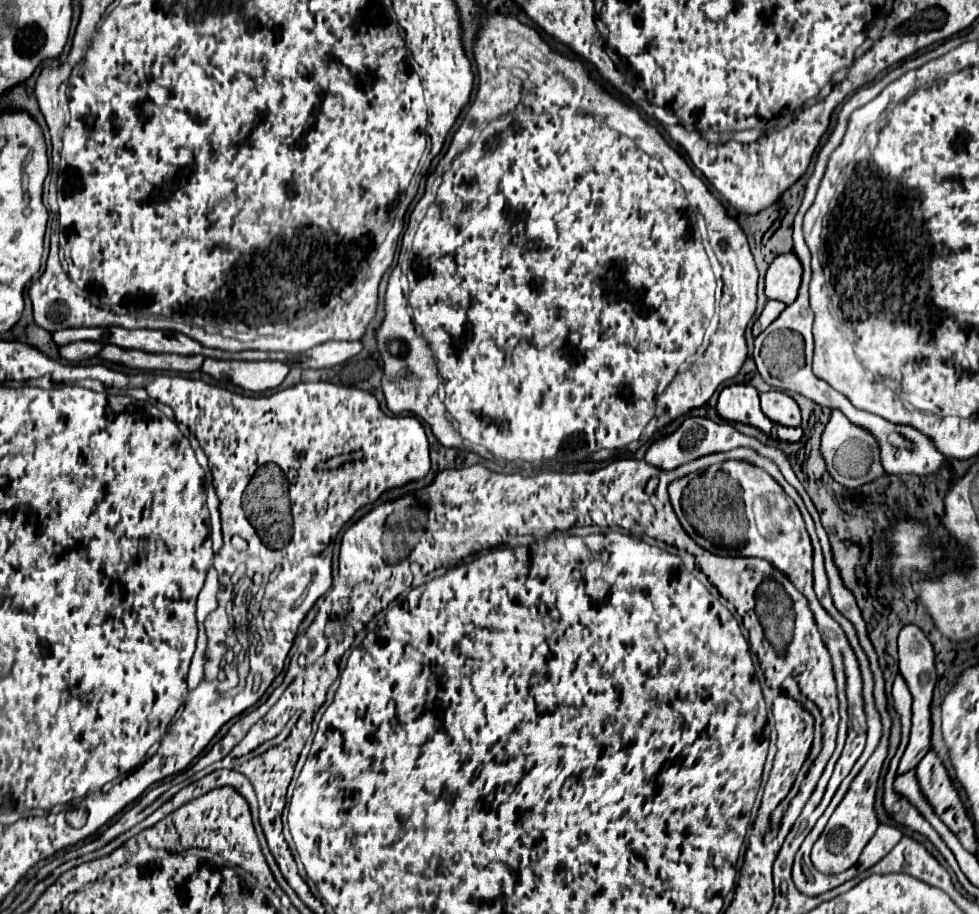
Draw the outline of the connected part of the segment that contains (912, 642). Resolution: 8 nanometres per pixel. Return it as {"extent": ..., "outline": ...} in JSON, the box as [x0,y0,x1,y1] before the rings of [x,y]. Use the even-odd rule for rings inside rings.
{"extent":[898,626,936,774],"outline":[[[904,626],[898,636],[898,654],[900,654],[900,674],[912,694],[912,732],[908,748],[900,760],[898,774],[904,774],[918,766],[918,762],[928,754],[928,732],[932,732],[930,722],[930,702],[932,702],[932,690],[936,684],[936,668],[934,668],[934,650],[930,640],[924,636],[924,632],[918,626]]]}

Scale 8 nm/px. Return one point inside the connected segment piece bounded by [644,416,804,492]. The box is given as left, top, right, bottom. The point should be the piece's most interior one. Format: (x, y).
(697, 437)

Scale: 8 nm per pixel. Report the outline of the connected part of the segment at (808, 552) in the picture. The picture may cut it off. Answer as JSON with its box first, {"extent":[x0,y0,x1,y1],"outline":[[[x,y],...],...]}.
{"extent":[680,460,814,594],"outline":[[[736,460],[714,464],[690,478],[680,502],[690,526],[716,548],[726,550],[726,556],[762,558],[786,574],[800,594],[814,594],[812,544],[804,520],[792,498],[764,470]]]}

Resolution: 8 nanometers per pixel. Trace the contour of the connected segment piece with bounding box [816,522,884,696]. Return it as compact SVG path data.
M818 522L816 526L816 534L820 538L820 544L822 544L822 550L824 550L824 566L826 566L826 576L828 576L828 582L830 582L830 596L832 596L832 602L834 606L840 610L842 616L846 616L852 624L854 624L854 630L856 630L856 636L860 640L860 646L864 648L868 660L870 660L870 670L874 674L874 694L880 696L884 694L884 678L882 678L882 672L878 668L878 658L876 658L876 652L874 652L874 646L870 644L868 640L868 634L866 634L866 624L860 616L860 610L856 606L856 600L854 596L848 592L848 588L842 584L842 578L832 562L832 550L830 550L830 544L828 544L828 536L822 528L822 524Z

